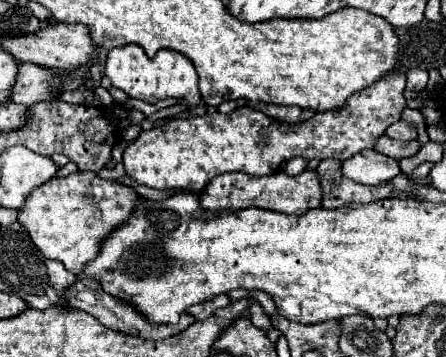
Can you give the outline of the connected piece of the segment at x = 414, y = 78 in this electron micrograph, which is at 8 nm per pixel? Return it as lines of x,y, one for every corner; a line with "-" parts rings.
409,69
409,71
406,73
406,76
407,90
414,92
421,92
425,90
427,86
427,79
429,79
427,71
423,71
423,69

